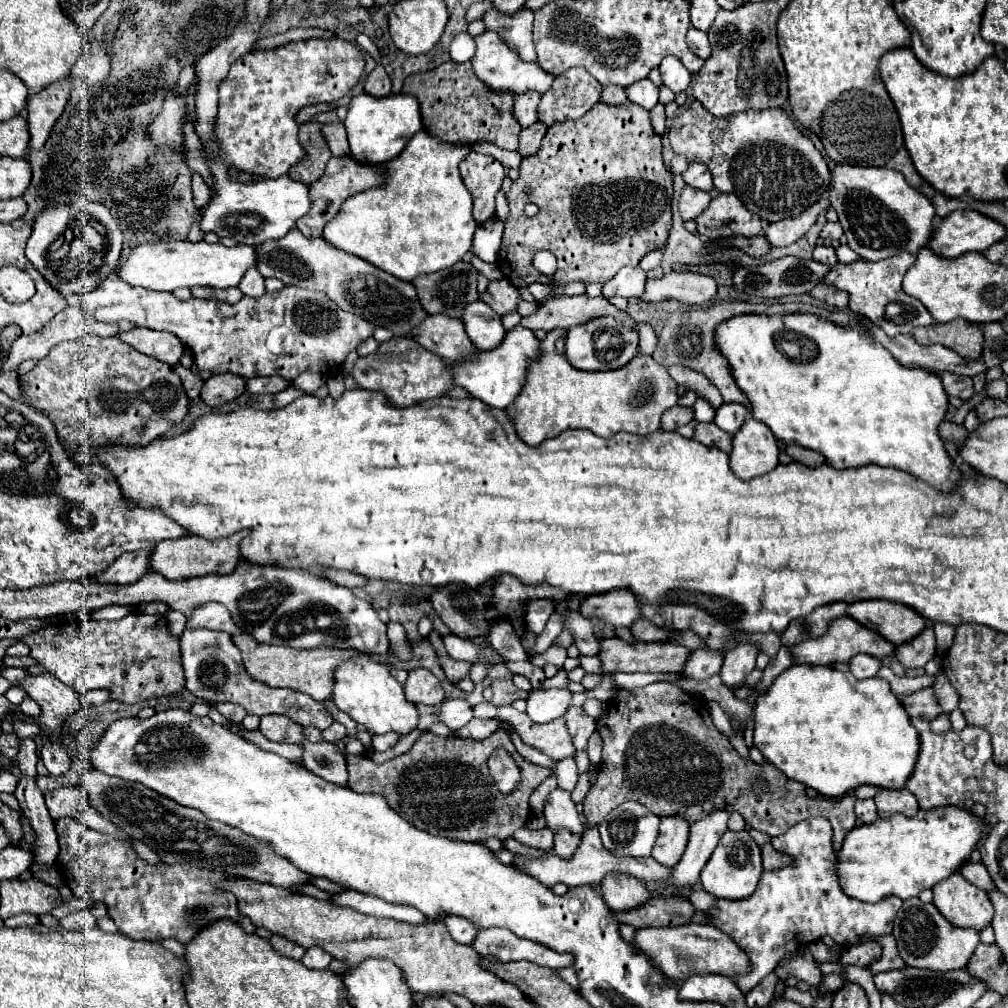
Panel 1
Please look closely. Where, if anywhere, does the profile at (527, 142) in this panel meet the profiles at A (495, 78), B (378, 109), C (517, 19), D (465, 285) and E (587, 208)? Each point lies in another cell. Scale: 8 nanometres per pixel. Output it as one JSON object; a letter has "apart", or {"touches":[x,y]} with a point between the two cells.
{"A":"apart","B":"apart","C":"apart","D":"apart","E":{"touches":[539,146]}}

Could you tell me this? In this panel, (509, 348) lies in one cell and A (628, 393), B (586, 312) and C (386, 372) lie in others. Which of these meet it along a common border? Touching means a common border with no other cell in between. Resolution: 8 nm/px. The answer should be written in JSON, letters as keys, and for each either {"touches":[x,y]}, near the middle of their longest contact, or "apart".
{"A":{"touches":[524,374]},"B":{"touches":[526,327]},"C":{"touches":[449,374]}}

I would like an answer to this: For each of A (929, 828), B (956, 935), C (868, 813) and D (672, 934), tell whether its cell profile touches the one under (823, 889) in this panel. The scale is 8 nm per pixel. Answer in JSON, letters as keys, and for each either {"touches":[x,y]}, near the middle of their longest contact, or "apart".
{"A":{"touches":[855,898]},"B":{"touches":[894,917]},"C":"apart","D":{"touches":[736,944]}}

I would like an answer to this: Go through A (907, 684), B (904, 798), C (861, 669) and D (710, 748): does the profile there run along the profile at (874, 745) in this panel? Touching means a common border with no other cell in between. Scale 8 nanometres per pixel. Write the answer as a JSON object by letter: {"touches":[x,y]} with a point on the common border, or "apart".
{"A":{"touches":[889,685]},"B":{"touches":[893,789]},"C":{"touches":[861,679]},"D":{"touches":[785,774]}}

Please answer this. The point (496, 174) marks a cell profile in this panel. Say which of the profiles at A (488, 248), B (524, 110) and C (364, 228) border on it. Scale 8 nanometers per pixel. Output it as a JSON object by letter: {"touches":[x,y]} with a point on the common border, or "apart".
{"A":{"touches":[487,220]},"B":"apart","C":{"touches":[467,188]}}

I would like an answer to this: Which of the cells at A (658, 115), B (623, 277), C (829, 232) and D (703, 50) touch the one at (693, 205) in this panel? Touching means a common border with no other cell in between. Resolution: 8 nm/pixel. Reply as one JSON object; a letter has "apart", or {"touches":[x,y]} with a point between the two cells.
{"A":"apart","B":"apart","C":"apart","D":"apart"}

